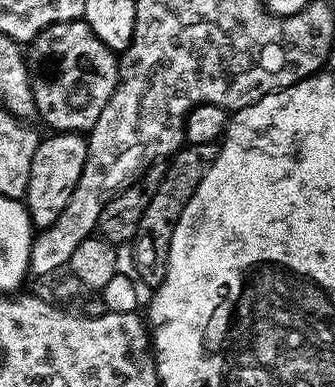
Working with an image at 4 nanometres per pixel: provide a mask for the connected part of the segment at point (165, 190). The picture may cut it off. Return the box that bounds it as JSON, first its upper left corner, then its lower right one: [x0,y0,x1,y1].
[131,144,217,290]

